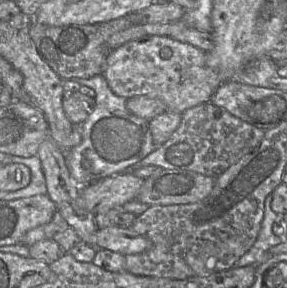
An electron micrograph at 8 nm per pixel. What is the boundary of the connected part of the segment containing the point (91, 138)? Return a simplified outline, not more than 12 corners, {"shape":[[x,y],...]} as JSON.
{"shape":[[102,74],[71,80],[96,107],[65,155],[78,186],[121,173],[155,150],[148,121]]}

